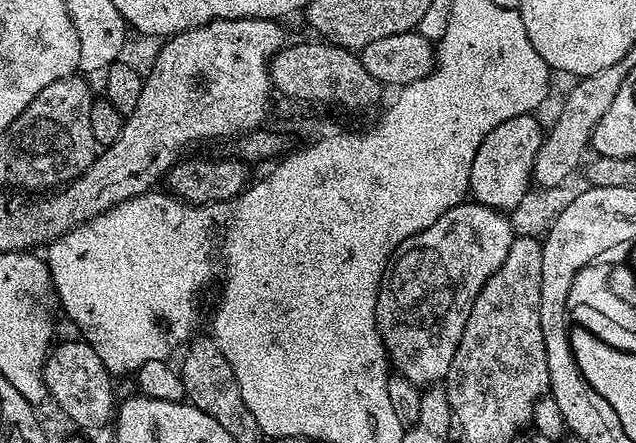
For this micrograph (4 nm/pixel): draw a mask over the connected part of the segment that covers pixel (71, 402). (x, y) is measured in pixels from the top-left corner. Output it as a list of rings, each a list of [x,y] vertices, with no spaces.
[[[89,342],[61,343],[50,350],[49,356],[45,359],[45,384],[49,390],[49,399],[57,402],[65,410],[65,415],[73,423],[81,427],[101,427],[105,422],[112,420],[115,415],[115,399],[113,403],[113,383],[111,374],[99,359],[96,349]]]

